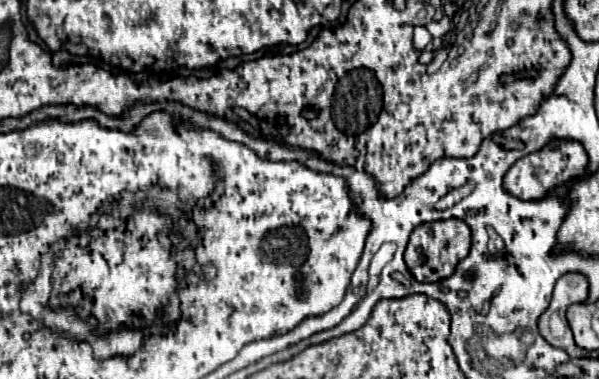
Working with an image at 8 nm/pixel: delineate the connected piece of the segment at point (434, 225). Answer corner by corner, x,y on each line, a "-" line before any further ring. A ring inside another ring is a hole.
458,218
420,224
418,228
414,228
410,236
404,260
406,260
408,270
418,282
440,282
454,272
456,264
462,258
466,258
466,254
470,252
470,242
472,242
470,228
466,226
466,222

